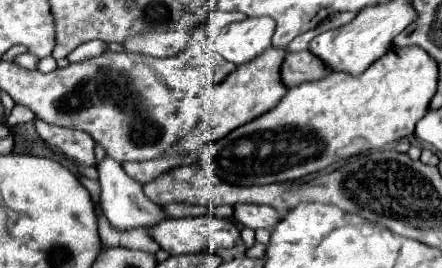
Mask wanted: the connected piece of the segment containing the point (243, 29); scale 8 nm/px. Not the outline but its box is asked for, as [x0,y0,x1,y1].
[216,17,276,65]

